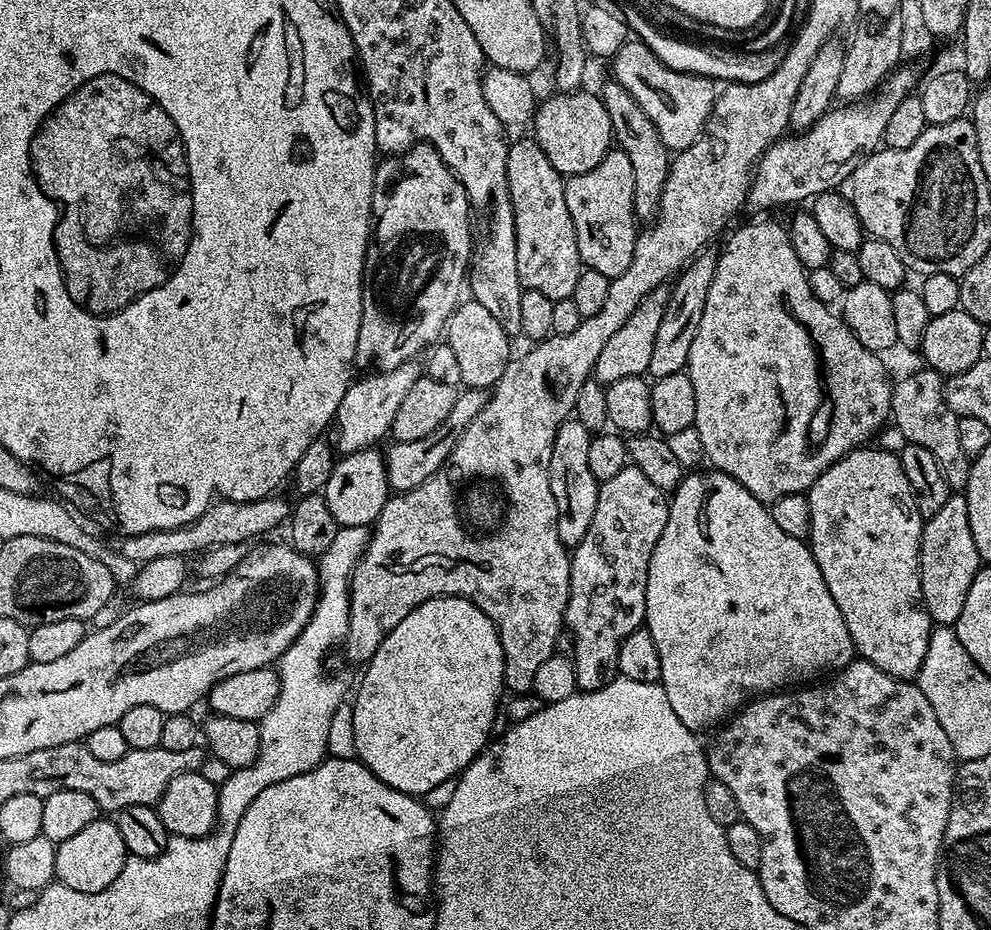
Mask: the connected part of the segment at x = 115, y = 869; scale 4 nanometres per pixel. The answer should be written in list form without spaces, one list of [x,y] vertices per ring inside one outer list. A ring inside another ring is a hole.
[[[101,818],[90,822],[78,834],[66,838],[66,842],[56,845],[56,880],[70,886],[70,890],[78,890],[82,894],[98,894],[122,874],[122,866],[128,861],[126,842],[122,842],[122,834],[118,834],[115,819]]]

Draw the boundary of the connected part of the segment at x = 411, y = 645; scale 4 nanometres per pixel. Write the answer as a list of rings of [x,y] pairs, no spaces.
[[[439,596],[433,600],[422,602],[422,606],[410,610],[410,614],[406,614],[406,618],[402,618],[402,622],[398,622],[398,626],[394,626],[394,630],[390,630],[390,634],[386,634],[382,646],[378,646],[376,653],[368,659],[367,664],[363,665],[362,672],[364,672],[364,677],[360,680],[360,689],[356,692],[356,700],[351,701],[356,756],[360,763],[368,767],[378,778],[382,778],[382,782],[386,782],[386,786],[417,798],[423,798],[428,791],[433,790],[434,786],[441,785],[446,779],[459,777],[464,767],[478,753],[483,752],[489,743],[492,736],[491,723],[494,722],[496,712],[502,708],[500,695],[505,695],[506,692],[504,655],[502,654],[502,642],[498,638],[498,630],[494,626],[494,622],[490,622],[490,618],[486,618],[486,614],[482,614],[482,610],[478,610],[478,606],[470,603],[469,600],[463,600],[460,596]]]

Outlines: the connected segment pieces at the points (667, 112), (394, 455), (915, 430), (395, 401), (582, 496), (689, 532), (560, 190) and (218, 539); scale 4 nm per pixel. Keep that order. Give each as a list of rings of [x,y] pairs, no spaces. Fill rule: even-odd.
[[[629,38],[622,50],[618,50],[616,56],[611,57],[612,72],[615,83],[621,84],[642,106],[646,112],[646,118],[654,122],[654,130],[658,130],[658,136],[668,147],[669,153],[675,154],[694,146],[697,138],[704,133],[706,122],[712,113],[712,107],[718,95],[718,88],[713,81],[706,76],[695,76],[689,72],[679,72],[654,54],[650,46],[646,46],[642,41]]]
[[[464,388],[454,402],[454,410],[450,410],[450,418],[434,430],[434,434],[426,434],[426,438],[417,438],[415,442],[392,442],[384,452],[384,465],[388,475],[388,486],[393,493],[409,492],[422,482],[426,482],[435,472],[448,462],[448,455],[452,453],[460,436],[470,426],[470,422],[486,406],[490,392],[487,388]]]
[[[927,366],[921,369],[921,372],[912,372],[893,383],[890,420],[905,436],[907,443],[922,446],[930,450],[930,454],[934,454],[934,459],[938,461],[938,466],[942,466],[942,474],[953,493],[960,494],[967,489],[972,469],[972,460],[966,450],[962,450],[958,438],[960,417],[950,410],[944,397],[945,377]]]
[[[419,359],[407,360],[401,366],[386,372],[375,372],[365,376],[366,378],[355,379],[353,384],[347,388],[339,403],[334,421],[334,432],[336,428],[336,448],[339,453],[348,455],[358,450],[377,445],[380,438],[389,435],[393,426],[394,417],[402,406],[407,392],[424,375],[423,363]]]
[[[569,418],[554,438],[554,450],[550,454],[550,490],[554,490],[554,502],[558,506],[558,534],[562,542],[575,550],[586,538],[590,522],[594,522],[594,510],[598,506],[600,484],[590,474],[589,455],[593,433],[578,419]]]
[[[689,471],[684,481],[676,487],[676,491],[671,493],[666,527],[655,544],[650,570],[647,572],[645,616],[645,628],[651,634],[658,648],[659,661],[662,662],[660,683],[666,690],[666,698],[670,701],[674,714],[678,714],[678,718],[682,718],[685,726],[693,730],[712,727],[715,729],[745,704],[774,692],[791,689],[793,686],[807,685],[833,670],[845,668],[854,658],[850,630],[846,630],[846,618],[842,618],[842,610],[838,610],[838,602],[834,602],[830,586],[826,586],[826,578],[822,578],[822,570],[818,570],[818,562],[811,547],[805,541],[790,538],[790,534],[782,531],[774,523],[769,505],[763,500],[754,498],[754,494],[750,494],[750,490],[742,486],[742,482],[730,478],[730,474],[725,472],[702,471]]]
[[[528,138],[513,139],[509,143],[506,178],[514,212],[516,258],[521,285],[538,290],[538,294],[546,294],[546,298],[553,302],[569,299],[574,282],[578,282],[580,277],[582,265],[574,222],[570,222],[570,210],[566,210],[565,177],[554,170],[554,166],[550,166],[550,158],[542,154],[542,146],[538,146],[534,138]]]
[[[280,494],[266,496],[262,500],[216,498],[198,519],[186,526],[174,530],[154,530],[133,536],[121,535],[115,541],[114,547],[118,554],[122,554],[122,558],[130,558],[130,562],[134,562],[138,566],[146,562],[154,562],[154,558],[174,558],[175,556],[192,558],[226,543],[259,541],[261,538],[267,537],[264,536],[267,532],[274,531],[283,520],[285,523],[289,516],[290,504],[287,504]]]

